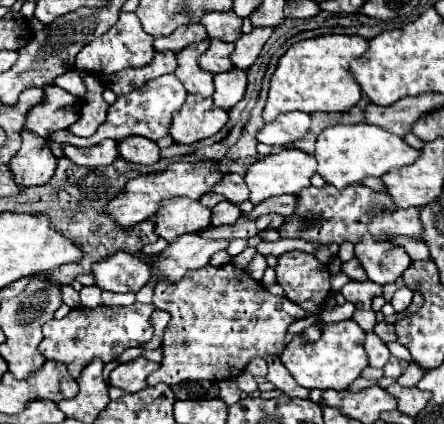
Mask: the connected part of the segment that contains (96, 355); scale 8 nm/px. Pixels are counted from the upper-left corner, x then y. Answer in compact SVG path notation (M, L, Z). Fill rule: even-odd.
M133 303L129 307L107 307L107 305L99 305L95 309L75 307L69 311L67 317L51 319L43 327L41 353L49 361L65 363L71 377L77 379L81 371L87 367L87 363L91 363L91 359L101 359L103 363L109 363L115 361L125 349L147 343L153 337L153 327L151 327L153 309L155 309L153 305L143 305L143 303ZM127 331L141 333L141 339L131 337L131 333Z

